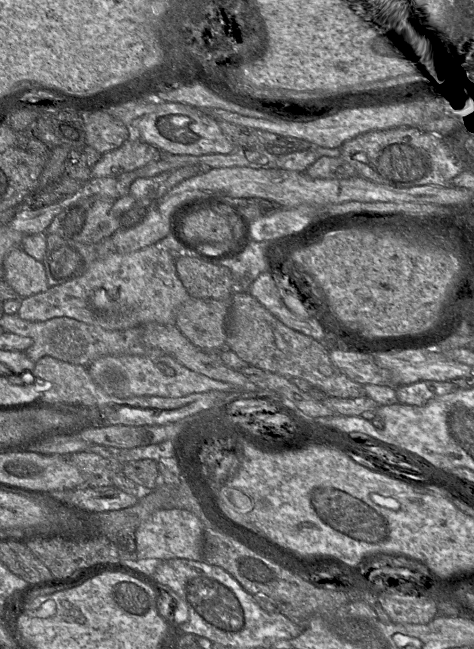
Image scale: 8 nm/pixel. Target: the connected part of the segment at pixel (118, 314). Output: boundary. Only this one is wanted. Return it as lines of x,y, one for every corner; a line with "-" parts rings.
151,245
131,253
114,253
96,259
80,277
49,287
46,291
21,299
20,318
27,321
46,321
55,317
69,317
100,326
107,330
126,330
147,323
175,324
178,308
190,296
176,273
175,259
167,250

